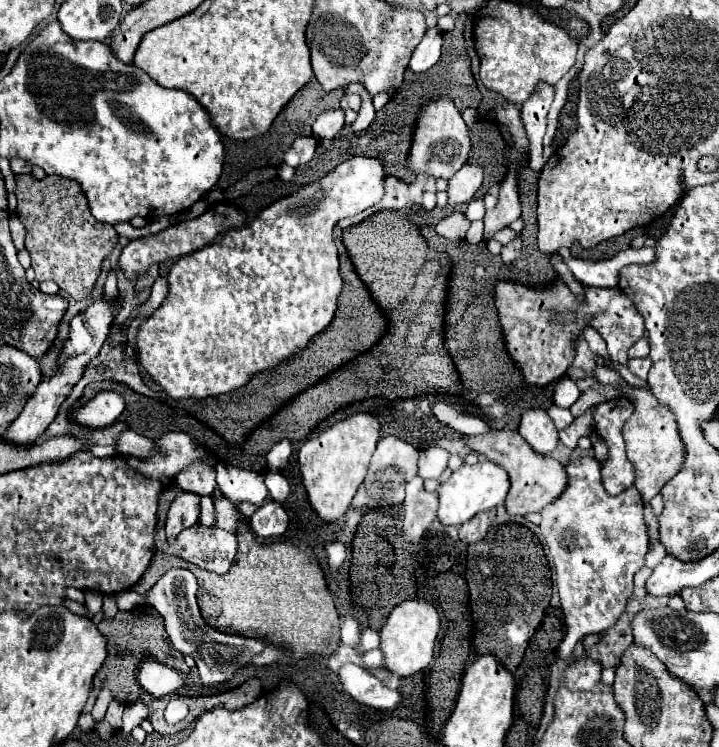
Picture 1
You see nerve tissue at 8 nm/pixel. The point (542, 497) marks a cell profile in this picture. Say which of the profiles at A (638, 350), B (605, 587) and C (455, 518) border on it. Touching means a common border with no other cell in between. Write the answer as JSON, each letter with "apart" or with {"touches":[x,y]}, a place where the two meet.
{"A":"apart","B":{"touches":[562,493]},"C":{"touches":[505,471]}}

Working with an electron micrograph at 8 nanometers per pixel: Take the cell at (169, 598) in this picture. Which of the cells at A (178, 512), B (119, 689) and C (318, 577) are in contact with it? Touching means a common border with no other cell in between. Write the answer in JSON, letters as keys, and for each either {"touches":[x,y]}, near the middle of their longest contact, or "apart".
{"A":"apart","B":{"touches":[163,623]},"C":{"touches":[199,606]}}

